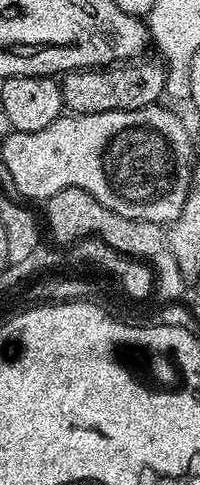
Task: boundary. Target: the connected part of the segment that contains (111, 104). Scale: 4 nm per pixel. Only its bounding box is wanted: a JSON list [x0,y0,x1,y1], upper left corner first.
[59,56,168,114]

